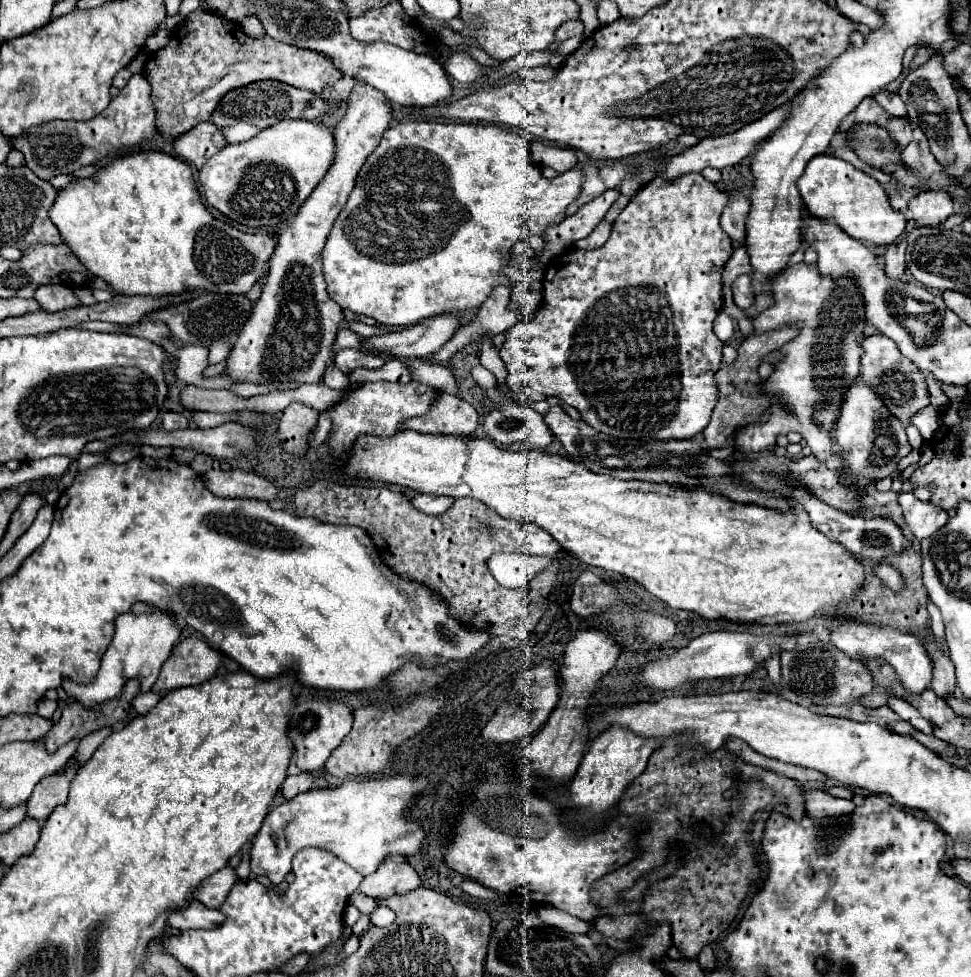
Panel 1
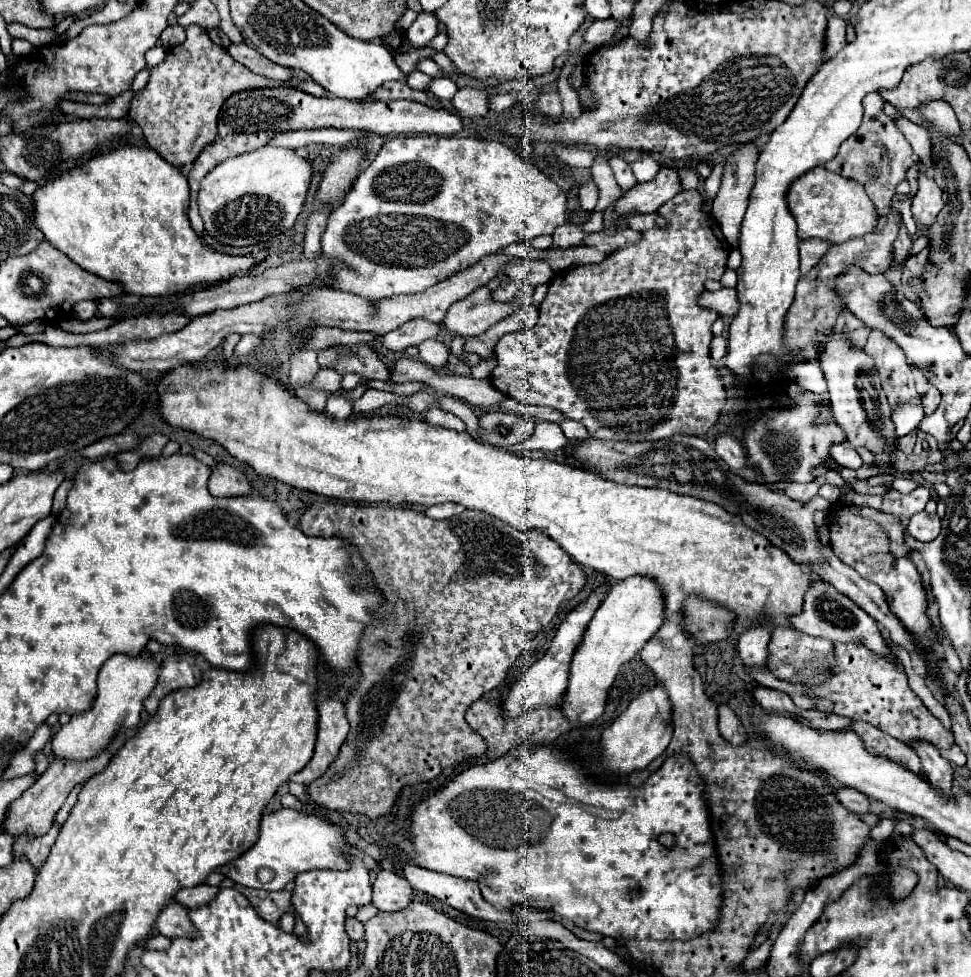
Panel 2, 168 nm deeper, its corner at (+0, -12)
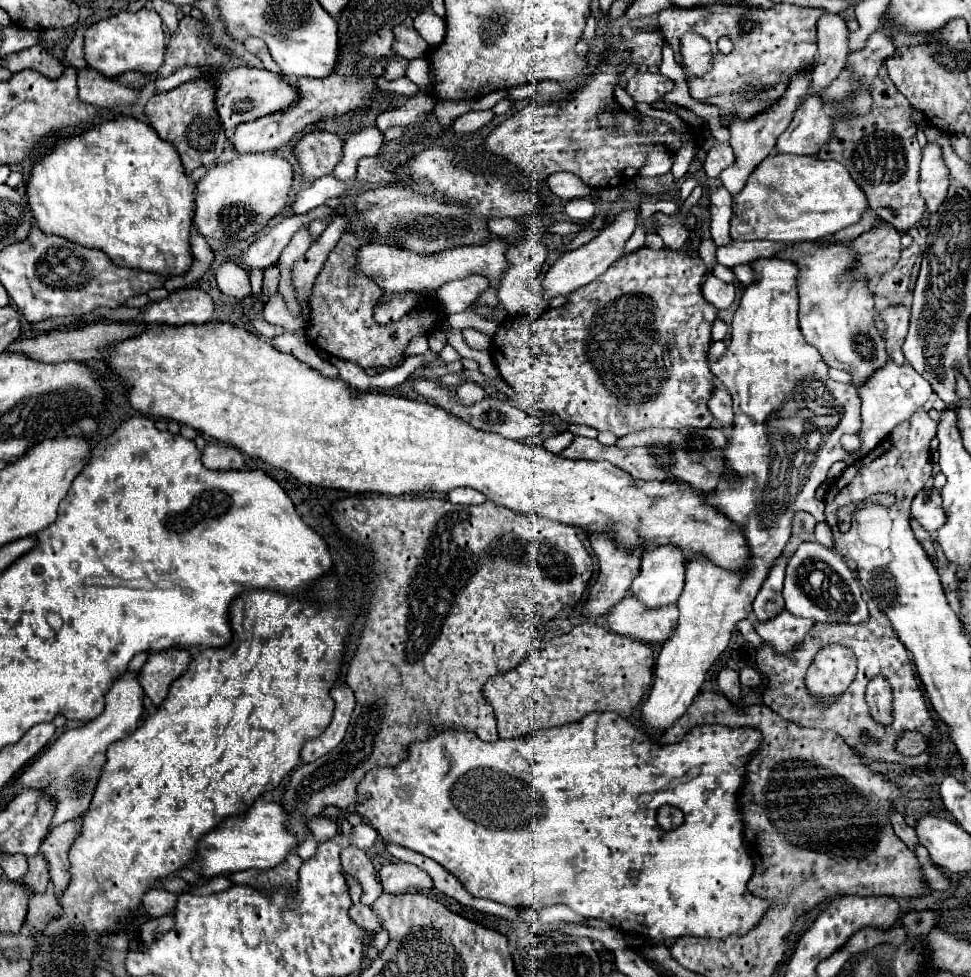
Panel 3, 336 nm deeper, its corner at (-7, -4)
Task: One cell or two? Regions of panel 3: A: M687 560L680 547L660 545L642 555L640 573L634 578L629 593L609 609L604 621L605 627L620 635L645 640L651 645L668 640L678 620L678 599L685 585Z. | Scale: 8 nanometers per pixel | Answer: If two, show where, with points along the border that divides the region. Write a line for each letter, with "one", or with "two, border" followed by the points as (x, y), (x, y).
A: two, border (628, 593), (647, 607), (658, 607), (664, 606), (667, 603), (676, 603)

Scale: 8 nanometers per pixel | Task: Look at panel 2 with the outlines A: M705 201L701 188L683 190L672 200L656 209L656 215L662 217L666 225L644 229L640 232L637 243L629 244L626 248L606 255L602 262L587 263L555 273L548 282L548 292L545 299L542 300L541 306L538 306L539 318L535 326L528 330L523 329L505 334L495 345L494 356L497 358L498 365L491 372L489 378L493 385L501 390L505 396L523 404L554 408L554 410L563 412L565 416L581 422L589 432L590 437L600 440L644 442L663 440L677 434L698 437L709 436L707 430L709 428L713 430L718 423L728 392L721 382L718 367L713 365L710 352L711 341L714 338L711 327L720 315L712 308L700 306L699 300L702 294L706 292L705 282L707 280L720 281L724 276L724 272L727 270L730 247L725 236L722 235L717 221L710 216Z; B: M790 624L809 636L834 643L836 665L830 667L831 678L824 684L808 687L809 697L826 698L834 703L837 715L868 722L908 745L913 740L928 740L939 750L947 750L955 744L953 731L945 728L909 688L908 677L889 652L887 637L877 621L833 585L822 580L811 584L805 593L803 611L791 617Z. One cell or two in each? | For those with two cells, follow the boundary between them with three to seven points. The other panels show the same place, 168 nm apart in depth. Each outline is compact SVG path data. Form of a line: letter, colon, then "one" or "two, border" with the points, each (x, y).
A: one
B: two, border (834, 643), (859, 642), (865, 648), (883, 655), (897, 666)

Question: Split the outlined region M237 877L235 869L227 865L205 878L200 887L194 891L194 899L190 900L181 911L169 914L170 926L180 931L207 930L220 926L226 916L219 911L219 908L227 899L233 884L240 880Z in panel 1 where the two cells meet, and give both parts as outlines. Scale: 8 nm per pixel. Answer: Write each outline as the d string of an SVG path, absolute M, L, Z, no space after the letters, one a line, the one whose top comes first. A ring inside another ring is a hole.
M227 865L225 868L221 868L212 876L205 878L200 887L196 888L193 893L194 899L199 900L204 906L219 909L227 899L233 884L240 880L237 877L235 869L231 868L231 866Z
M192 899L181 911L171 912L168 923L174 929L184 931L192 929L213 929L225 921L225 914L219 909L212 909L201 904L199 900Z

